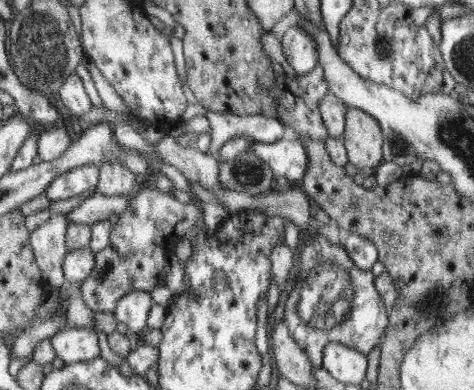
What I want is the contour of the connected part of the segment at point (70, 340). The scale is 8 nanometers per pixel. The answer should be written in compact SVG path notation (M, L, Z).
M66 326L51 338L56 357L65 365L85 362L99 358L99 345L95 328L76 328Z

